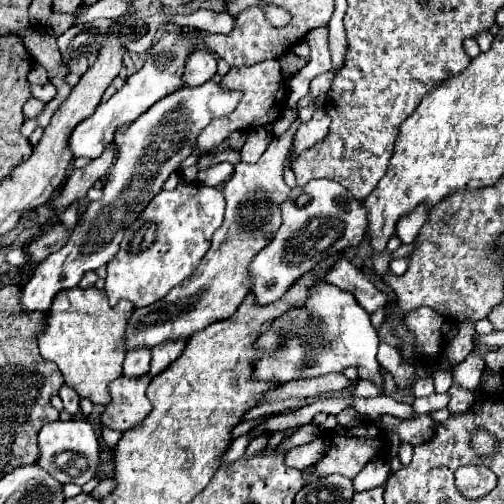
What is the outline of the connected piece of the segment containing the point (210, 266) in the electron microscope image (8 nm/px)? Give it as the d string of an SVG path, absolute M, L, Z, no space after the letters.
M299 118L282 136L274 138L256 164L238 162L232 178L224 184L226 216L220 230L212 236L212 246L194 274L172 288L164 300L136 308L128 320L124 334L124 352L132 348L148 348L164 344L166 340L188 340L212 322L230 318L248 294L248 264L268 242L264 234L276 232L282 224L280 204L288 198L290 188L282 180L284 164L292 150L292 138L300 125Z

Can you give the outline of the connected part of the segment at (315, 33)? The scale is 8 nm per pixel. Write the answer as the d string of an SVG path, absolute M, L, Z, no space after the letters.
M316 28L308 34L308 44L310 44L310 60L308 64L300 70L306 74L322 74L332 68L330 64L330 52L328 52L328 28Z

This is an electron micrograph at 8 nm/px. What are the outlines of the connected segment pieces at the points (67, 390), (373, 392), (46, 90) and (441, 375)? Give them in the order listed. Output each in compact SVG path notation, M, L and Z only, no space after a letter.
M62 386L60 388L60 398L62 398L62 402L64 402L64 410L72 416L72 418L76 418L78 416L78 412L80 412L80 408L78 408L78 394L70 388L70 386Z
M358 380L354 390L352 390L354 396L362 396L362 398L372 398L372 396L380 396L380 388L374 386L372 382L368 380Z
M52 82L40 86L40 84L30 84L30 90L32 90L32 96L42 100L42 102L50 102L56 94L56 88L52 88Z
M436 370L432 374L432 378L434 378L436 392L446 392L448 384L452 384L452 372L448 372L448 370Z

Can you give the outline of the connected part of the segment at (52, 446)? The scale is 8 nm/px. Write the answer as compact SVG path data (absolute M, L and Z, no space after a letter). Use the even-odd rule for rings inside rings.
M84 418L76 420L56 420L52 424L44 424L42 430L38 432L38 464L50 476L54 476L60 484L76 482L78 486L86 484L88 480L94 478L96 468L98 468L98 438L92 428L92 424ZM76 470L76 472L74 472Z

